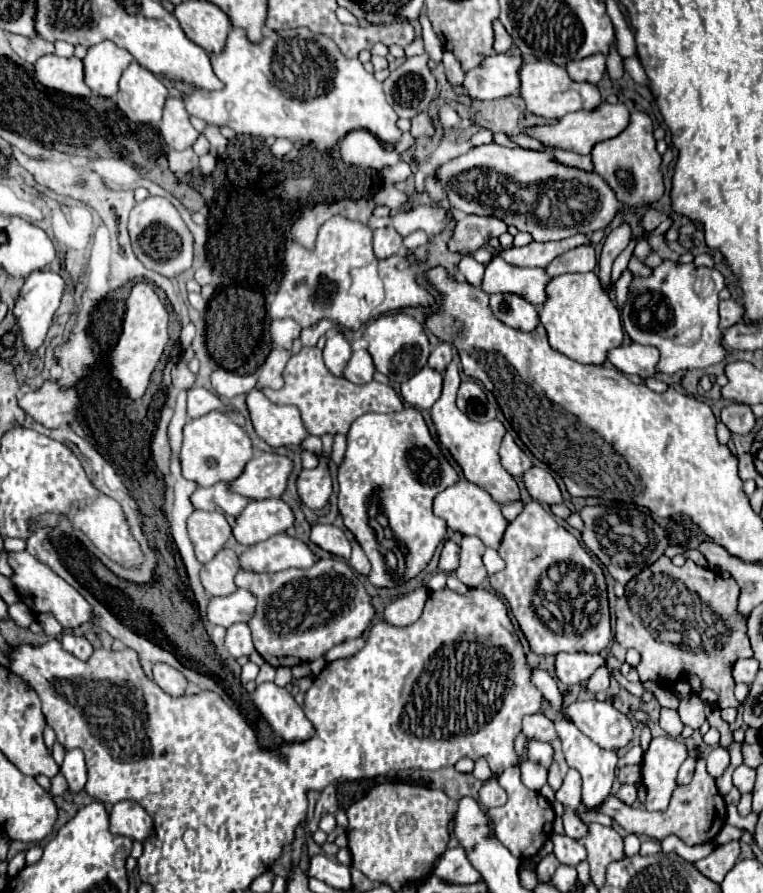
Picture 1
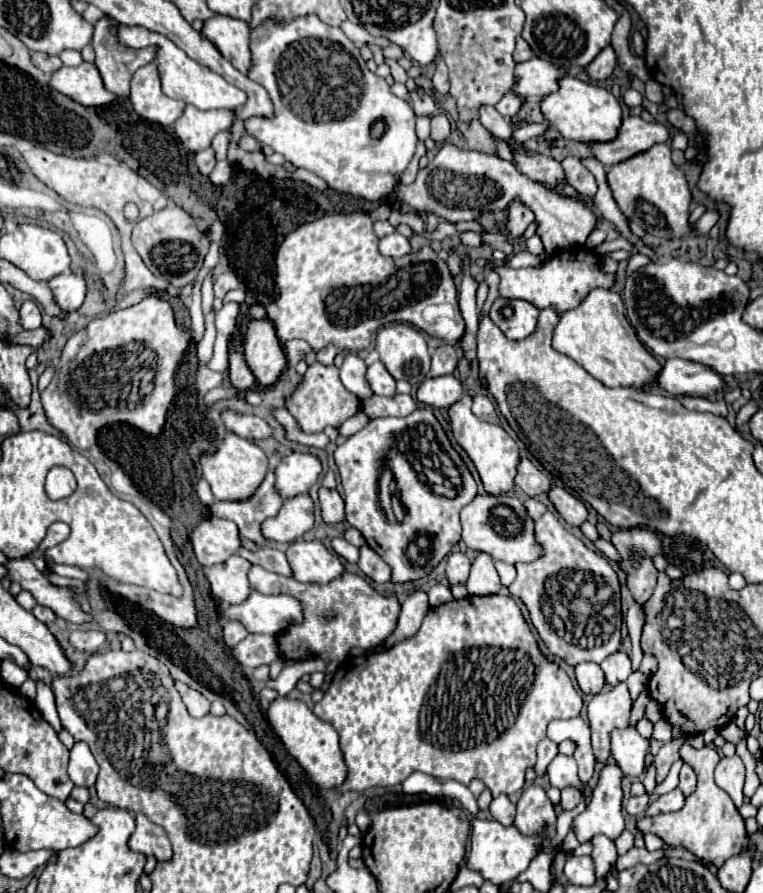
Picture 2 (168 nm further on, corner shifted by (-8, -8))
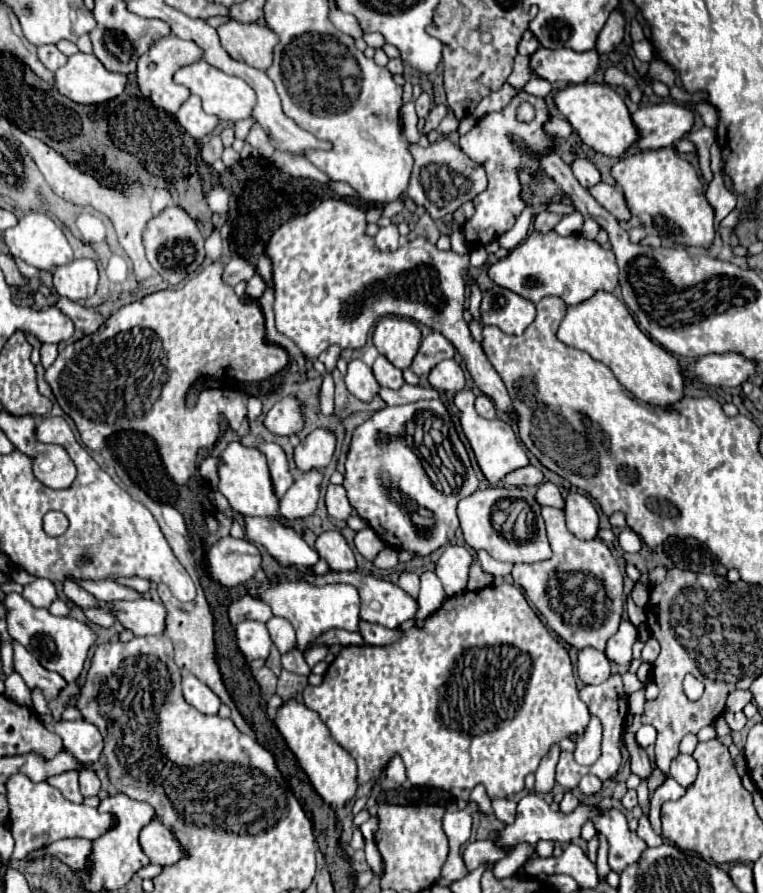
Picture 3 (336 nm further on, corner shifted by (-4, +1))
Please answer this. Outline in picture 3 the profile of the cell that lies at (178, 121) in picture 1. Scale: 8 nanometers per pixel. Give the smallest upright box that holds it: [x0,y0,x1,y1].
[176,96,218,138]

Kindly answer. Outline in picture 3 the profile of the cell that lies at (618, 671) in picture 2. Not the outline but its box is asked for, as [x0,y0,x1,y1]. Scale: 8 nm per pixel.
[606,620,636,664]

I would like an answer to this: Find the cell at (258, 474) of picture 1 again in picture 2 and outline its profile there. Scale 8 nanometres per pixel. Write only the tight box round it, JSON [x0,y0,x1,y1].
[276,453,322,497]

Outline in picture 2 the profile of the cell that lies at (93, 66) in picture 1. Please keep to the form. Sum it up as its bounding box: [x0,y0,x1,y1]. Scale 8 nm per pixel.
[92,15,158,97]

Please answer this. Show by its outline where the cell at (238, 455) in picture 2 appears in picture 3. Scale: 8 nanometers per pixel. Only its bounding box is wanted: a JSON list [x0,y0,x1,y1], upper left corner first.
[218,440,278,516]

